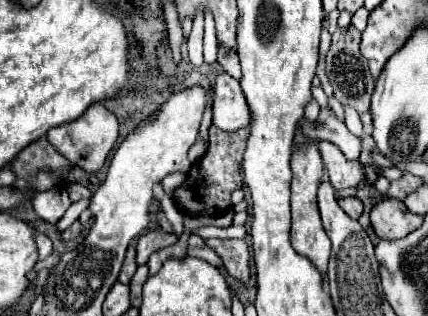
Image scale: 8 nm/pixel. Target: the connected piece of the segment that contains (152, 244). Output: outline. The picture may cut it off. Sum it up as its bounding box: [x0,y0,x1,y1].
[136,229,170,265]

